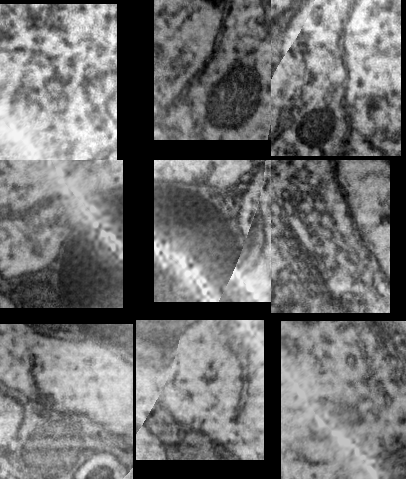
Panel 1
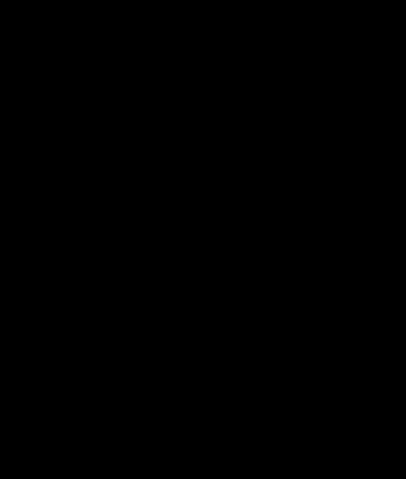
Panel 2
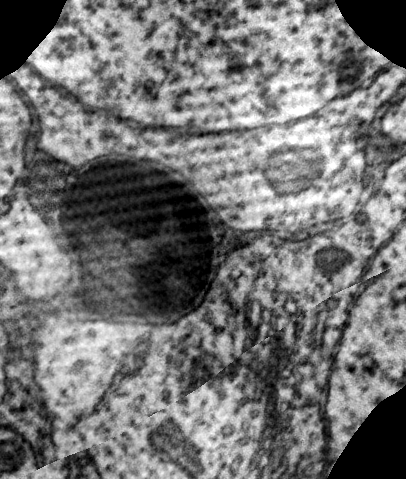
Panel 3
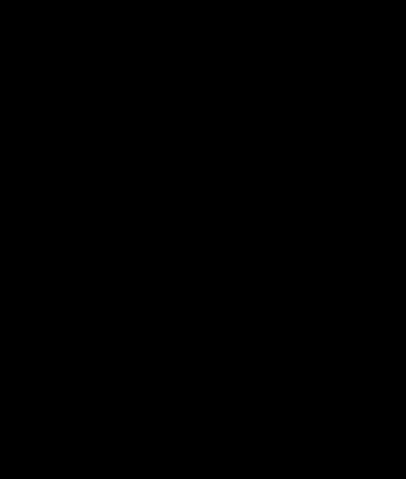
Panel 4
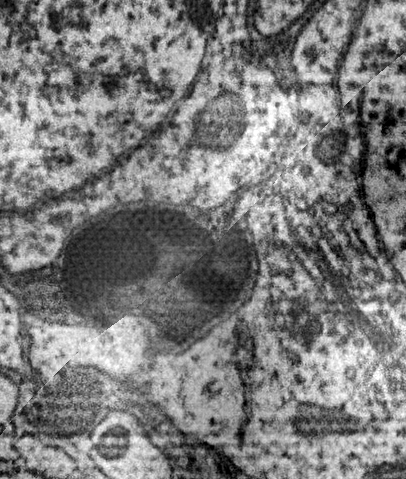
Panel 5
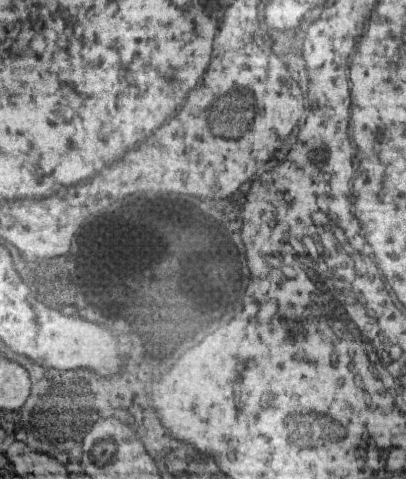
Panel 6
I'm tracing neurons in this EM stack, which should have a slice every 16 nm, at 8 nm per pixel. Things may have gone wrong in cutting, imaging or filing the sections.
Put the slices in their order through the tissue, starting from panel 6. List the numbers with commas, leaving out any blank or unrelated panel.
6, 3, 5, 1

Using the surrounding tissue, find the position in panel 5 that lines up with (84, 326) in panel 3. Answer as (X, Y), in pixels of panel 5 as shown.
(186, 357)

